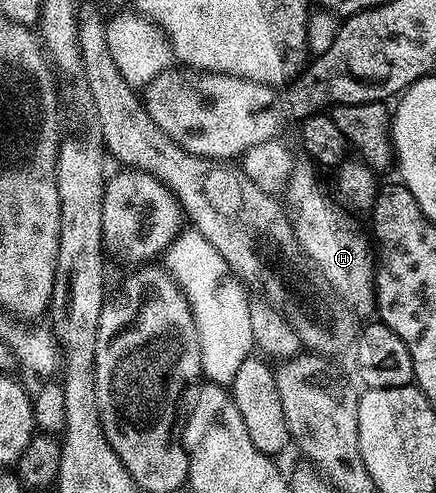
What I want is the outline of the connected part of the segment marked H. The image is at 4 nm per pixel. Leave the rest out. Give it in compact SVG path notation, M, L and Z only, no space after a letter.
M309 161L304 162L296 162L295 169L283 192L287 218L294 229L298 245L307 259L315 264L316 270L322 278L338 293L339 299L355 316L363 317L363 315L372 314L375 311L375 265L377 262L372 244L369 242L368 236L367 239L363 236L358 225L349 219L347 215L349 213L335 199L334 202L323 189L317 179L316 166Z

